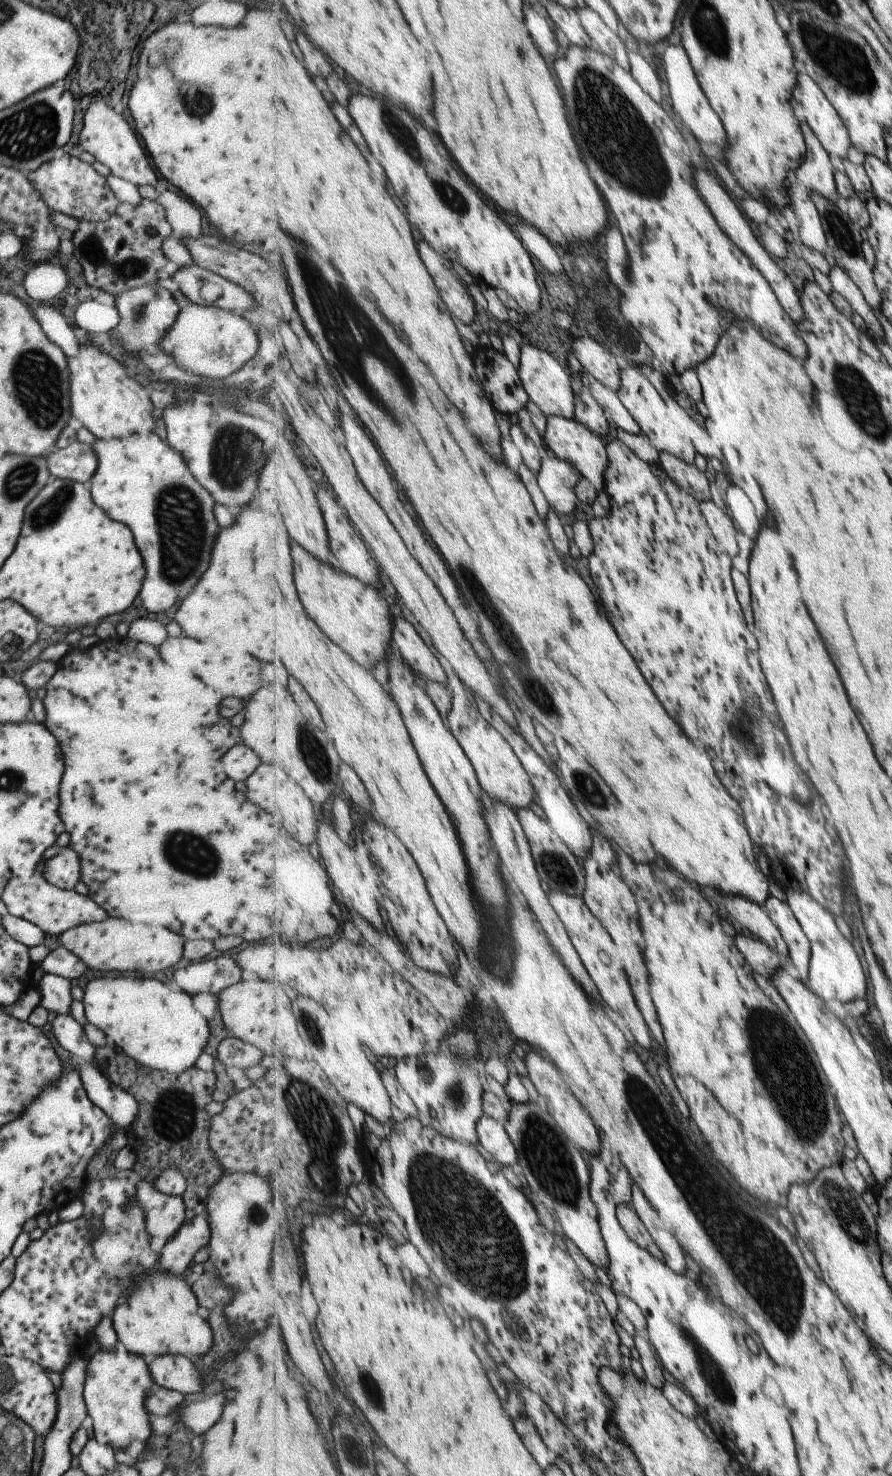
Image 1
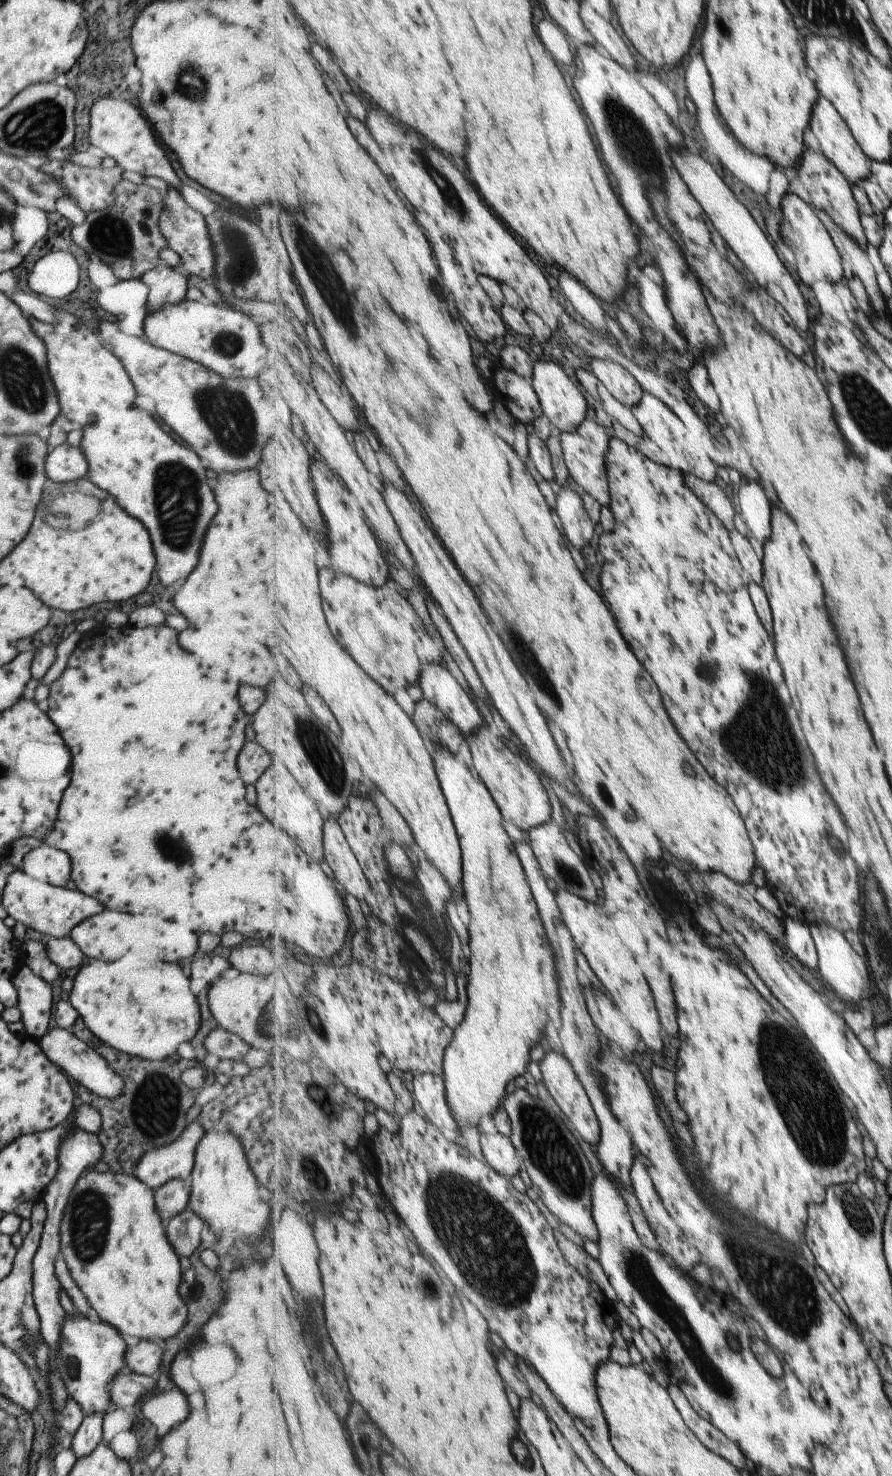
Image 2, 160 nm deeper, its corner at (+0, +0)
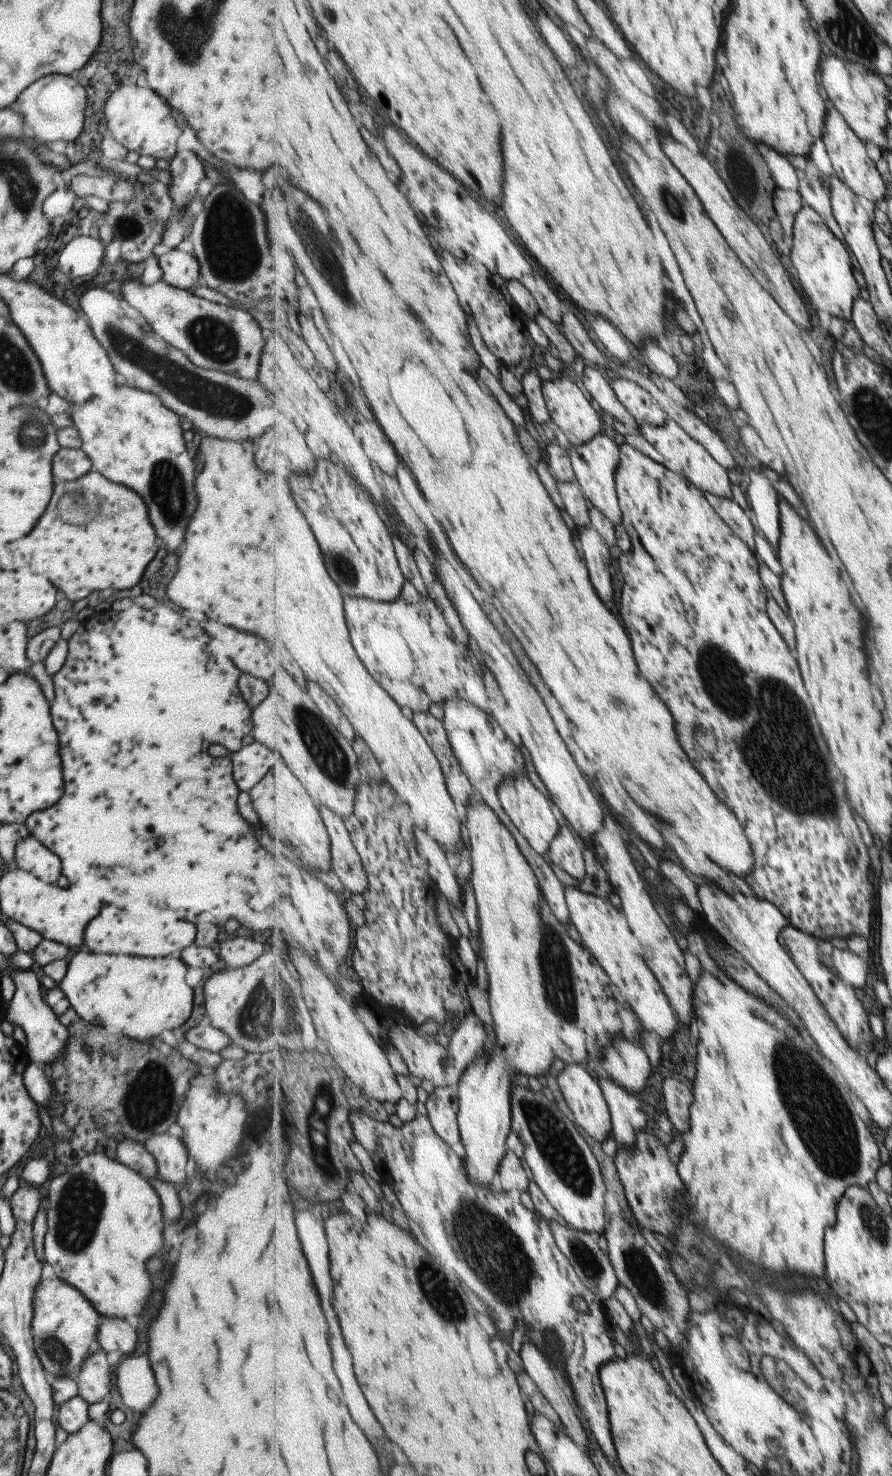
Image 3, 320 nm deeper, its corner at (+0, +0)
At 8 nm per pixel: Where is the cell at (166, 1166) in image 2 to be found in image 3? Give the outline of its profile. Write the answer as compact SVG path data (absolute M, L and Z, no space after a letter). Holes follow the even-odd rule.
M125 1137L117 1143L115 1146L115 1160L123 1162L125 1166L135 1170L143 1178L149 1178L149 1176L155 1174L155 1162L153 1162L151 1154L132 1138Z

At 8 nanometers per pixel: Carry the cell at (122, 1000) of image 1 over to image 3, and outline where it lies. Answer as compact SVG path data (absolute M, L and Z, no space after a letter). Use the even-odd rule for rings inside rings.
M78 951L67 958L65 974L57 986L85 1022L99 1024L102 1032L111 1032L111 1036L135 1036L143 1042L187 1020L193 996L192 988L185 984L185 964L181 960L169 956L155 960L111 958Z

